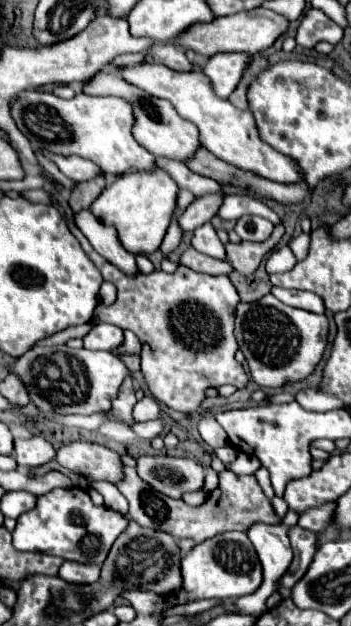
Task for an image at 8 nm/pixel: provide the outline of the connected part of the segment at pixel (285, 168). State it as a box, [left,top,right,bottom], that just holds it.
[121,62,305,184]

